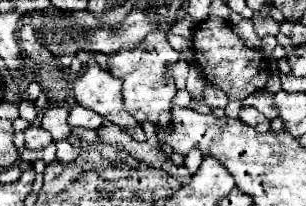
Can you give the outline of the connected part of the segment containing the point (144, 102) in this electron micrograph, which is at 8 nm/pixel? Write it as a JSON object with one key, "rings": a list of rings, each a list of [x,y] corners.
{"rings":[[[162,30],[150,32],[136,48],[132,50],[122,50],[110,56],[108,60],[108,70],[116,76],[122,78],[122,90],[124,90],[124,108],[130,116],[134,116],[140,124],[142,122],[152,122],[160,128],[170,124],[170,102],[176,94],[174,84],[164,84],[164,72],[166,66],[172,62],[178,62],[180,54],[174,52],[166,40],[166,34]]]}

